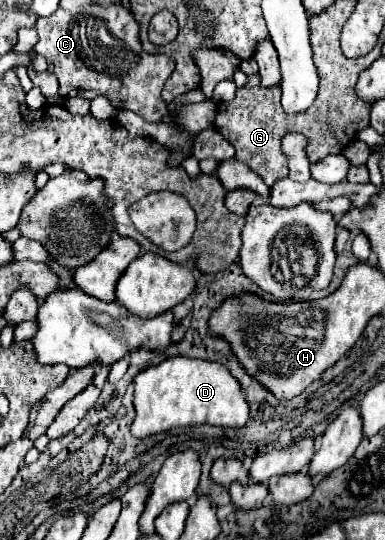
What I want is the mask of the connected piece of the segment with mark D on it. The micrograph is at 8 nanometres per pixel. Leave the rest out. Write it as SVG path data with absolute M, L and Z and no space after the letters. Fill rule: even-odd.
M166 358L134 378L136 420L130 426L132 436L146 438L180 426L222 426L242 428L248 422L248 402L240 392L238 380L222 366L196 358Z

